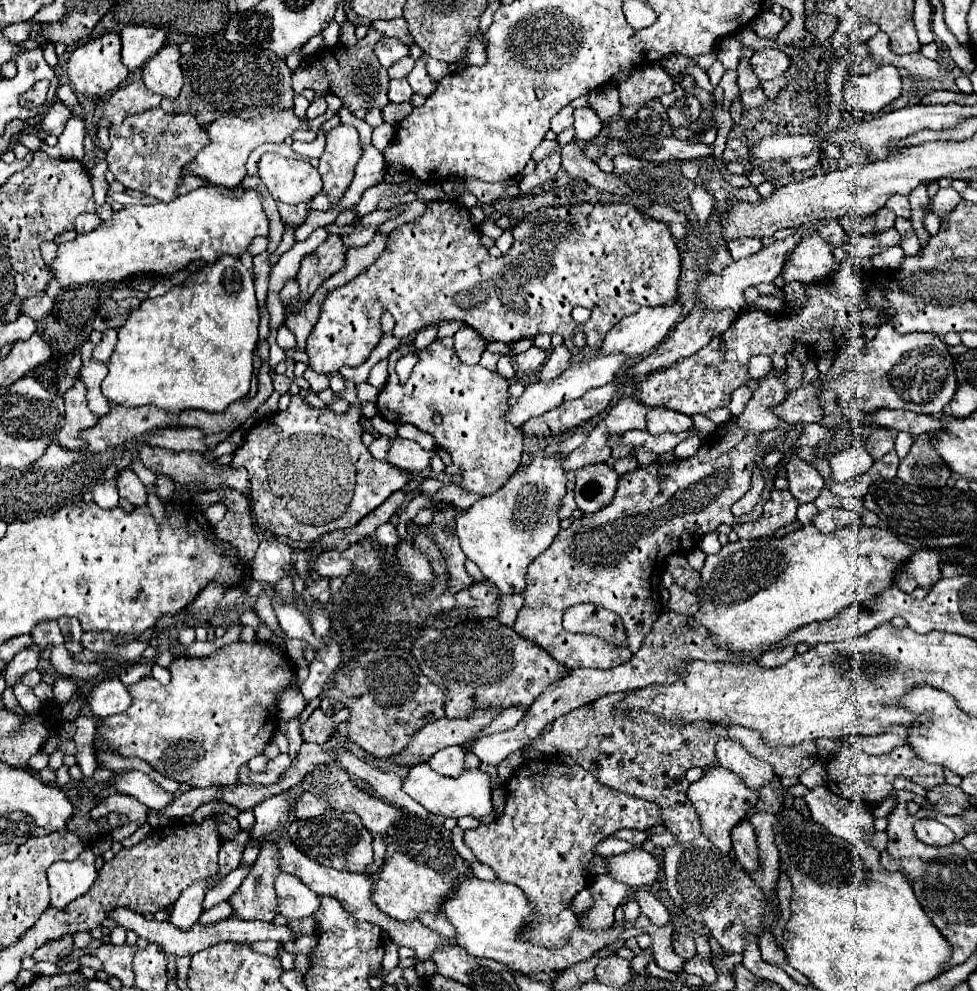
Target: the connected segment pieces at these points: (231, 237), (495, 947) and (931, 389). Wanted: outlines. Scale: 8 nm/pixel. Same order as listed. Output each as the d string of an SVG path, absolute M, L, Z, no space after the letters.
M210 184L168 204L124 206L96 230L60 244L52 272L62 288L88 282L120 282L138 274L172 276L192 260L214 262L222 254L240 256L256 236L268 236L268 230L270 220L264 214L258 190L244 186L226 190Z
M478 878L462 880L460 886L456 888L456 894L444 902L442 912L456 926L458 932L456 940L460 946L464 946L468 954L478 958L498 960L506 964L510 970L524 974L564 972L568 966L592 958L598 950L614 944L624 932L624 926L618 928L612 926L608 930L584 930L584 926L578 922L566 946L562 948L534 946L524 938L526 932L532 928L532 924L536 924L540 918L534 902L530 902L528 896L518 886L504 884L500 880L496 882L482 882Z
M892 320L880 324L874 340L866 342L860 362L852 368L852 380L852 404L868 414L880 408L910 410L916 414L942 414L958 388L948 344L938 334L900 334L892 326Z

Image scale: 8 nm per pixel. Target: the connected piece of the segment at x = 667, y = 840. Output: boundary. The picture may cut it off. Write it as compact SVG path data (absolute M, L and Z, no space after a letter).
M664 832L664 834L652 834L648 840L654 842L656 846L662 846L662 848L668 848L668 846L676 844L676 836L668 834L668 832Z

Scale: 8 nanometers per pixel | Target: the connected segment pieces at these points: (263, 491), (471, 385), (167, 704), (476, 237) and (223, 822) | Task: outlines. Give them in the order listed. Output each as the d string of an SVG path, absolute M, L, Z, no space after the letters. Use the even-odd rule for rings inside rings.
M292 396L288 410L258 422L232 460L234 468L248 470L254 524L274 536L314 542L332 530L356 526L392 492L402 490L408 474L372 458L360 436L358 404L346 414L334 414L310 408L300 396Z
M436 340L426 350L414 352L418 364L412 370L412 376L406 382L400 382L394 366L408 352L414 352L410 344L388 356L390 376L376 400L380 416L394 424L412 424L434 436L436 446L446 450L460 470L458 486L482 498L490 496L514 474L524 452L522 430L506 422L510 408L508 380L480 364L468 366L460 362L454 348L446 348ZM434 416L440 416L440 422L436 422Z
M254 640L234 642L206 658L176 656L170 664L170 674L172 680L166 686L154 678L142 678L128 686L134 698L130 710L104 718L104 724L98 728L100 736L118 754L142 758L162 776L180 784L188 784L192 788L236 786L240 766L248 764L250 758L260 756L272 740L278 720L278 694L290 688L296 680L294 662L276 644Z
M428 202L428 208L426 212L408 222L408 224L402 224L398 226L396 230L390 232L390 242L388 242L388 248L384 250L384 254L368 268L364 270L362 274L358 274L352 282L340 286L340 288L334 288L326 294L324 302L322 302L322 308L320 308L320 316L318 316L318 322L314 324L310 336L308 336L308 346L306 346L306 354L308 354L308 360L310 360L310 366L312 370L316 370L318 374L332 374L332 372L338 372L342 366L348 366L348 368L354 368L354 366L362 366L366 362L366 358L370 356L370 352L376 348L376 344L380 342L382 338L382 326L380 326L380 316L384 312L390 312L392 318L394 318L394 336L396 338L408 338L410 334L422 330L422 328L428 328L428 326L436 326L440 322L462 322L470 328L474 328L484 340L488 342L506 342L506 344L514 344L522 338L534 338L538 334L562 334L564 336L564 344L568 346L568 350L572 354L578 352L578 348L574 346L572 338L574 338L574 332L576 332L576 322L572 320L570 312L574 306L584 306L584 308L590 308L591 316L588 321L580 324L578 328L586 335L586 345L588 350L596 348L602 344L606 332L616 326L624 316L632 316L636 314L642 306L666 306L666 304L674 304L676 302L676 286L678 286L678 276L680 276L680 254L678 254L678 248L674 244L674 238L668 230L668 226L664 222L656 222L652 218L646 218L640 210L636 210L632 204L574 204L574 206L548 206L548 208L540 208L532 214L528 214L524 220L518 222L518 236L514 236L514 246L510 250L510 256L502 256L502 258L494 258L486 252L486 248L480 244L480 230L476 228L476 224L470 220L470 214L468 214L468 208L464 208L462 204L458 202Z
M216 814L214 818L218 822L218 832L220 832L220 836L224 840L230 840L230 838L234 838L240 832L236 818L230 818L228 814Z

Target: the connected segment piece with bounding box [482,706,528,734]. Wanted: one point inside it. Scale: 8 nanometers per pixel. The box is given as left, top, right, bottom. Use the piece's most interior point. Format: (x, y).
(509, 718)

